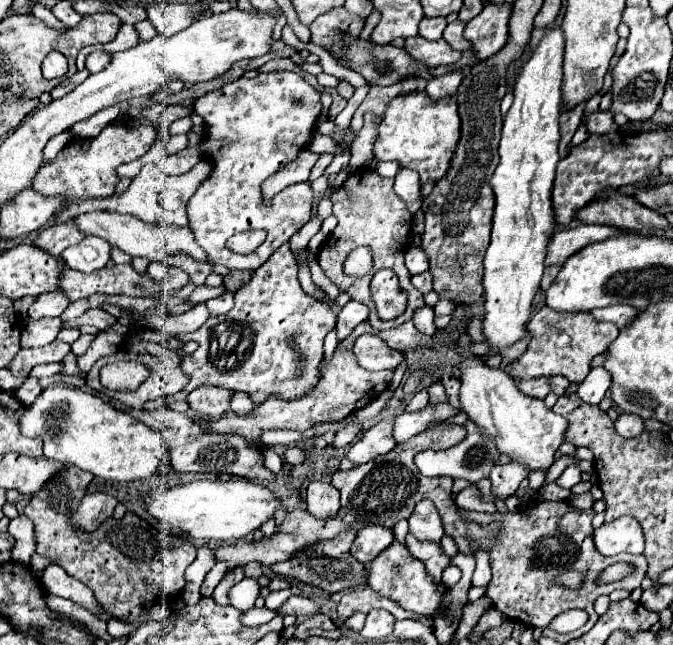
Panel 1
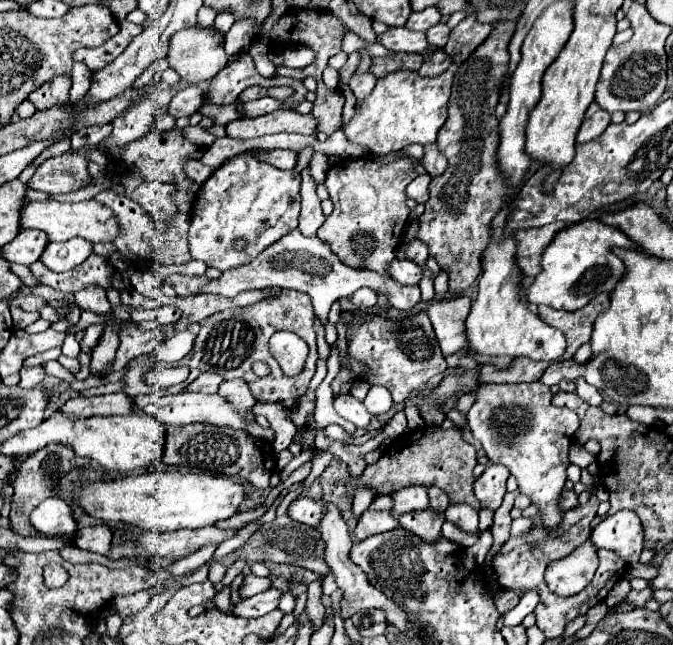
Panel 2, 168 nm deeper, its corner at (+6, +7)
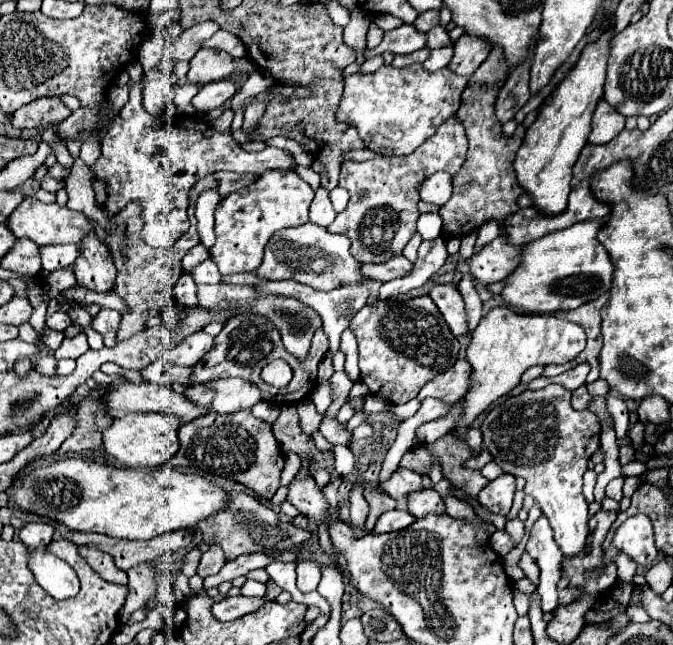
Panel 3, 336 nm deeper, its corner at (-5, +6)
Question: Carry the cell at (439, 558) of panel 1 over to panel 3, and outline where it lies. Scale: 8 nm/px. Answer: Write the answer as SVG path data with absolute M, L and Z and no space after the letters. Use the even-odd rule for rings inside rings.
M417 490L415 494L409 494L407 510L415 518L423 518L429 512L441 514L445 510L445 504L443 504L443 498L435 490Z

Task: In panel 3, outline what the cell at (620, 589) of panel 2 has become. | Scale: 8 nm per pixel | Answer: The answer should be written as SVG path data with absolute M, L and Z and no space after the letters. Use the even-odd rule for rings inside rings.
M633 592L633 596L631 596L631 606L627 608L627 614L631 616L631 620L633 620L633 622L649 622L649 620L651 620L651 618L649 618L649 614L643 610L641 596L639 596L639 594L635 594L635 592Z

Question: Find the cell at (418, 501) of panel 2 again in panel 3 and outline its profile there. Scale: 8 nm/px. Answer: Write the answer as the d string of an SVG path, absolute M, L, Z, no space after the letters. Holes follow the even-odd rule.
M397 468L391 478L387 482L383 482L379 486L383 492L387 492L391 498L399 500L401 504L407 500L407 494L409 492L415 492L415 490L421 490L421 476L413 470L401 470Z

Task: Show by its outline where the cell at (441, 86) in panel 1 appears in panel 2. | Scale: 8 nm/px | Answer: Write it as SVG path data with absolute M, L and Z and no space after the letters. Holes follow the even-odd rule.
M434 51L424 59L418 73L420 73L420 77L436 77L436 75L444 73L450 65L452 65L452 59L444 51Z

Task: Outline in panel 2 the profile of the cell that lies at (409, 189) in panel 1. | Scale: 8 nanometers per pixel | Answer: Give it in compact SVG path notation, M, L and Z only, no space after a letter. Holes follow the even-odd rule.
M418 175L414 181L408 183L406 187L406 195L410 199L414 199L416 203L426 203L428 199L428 183L430 183L430 175Z

